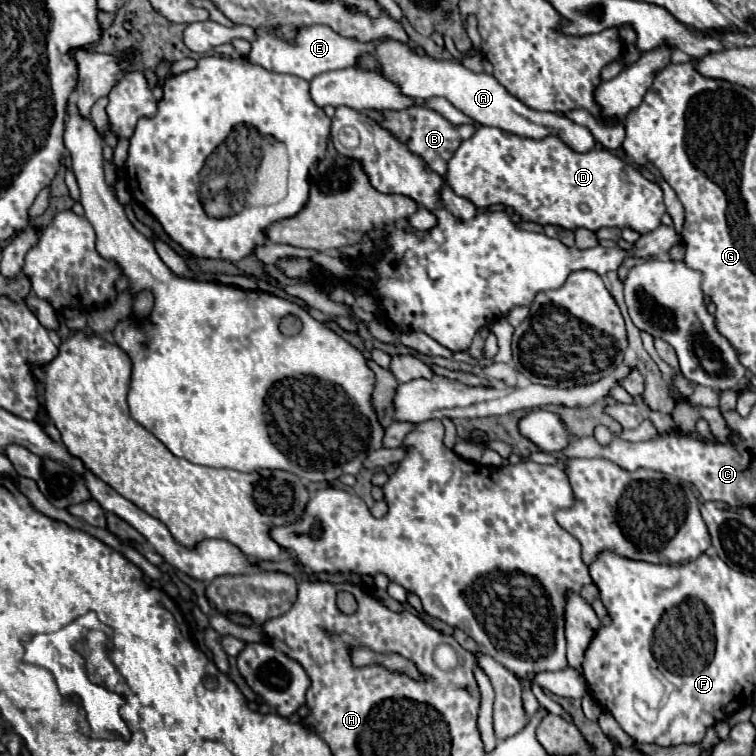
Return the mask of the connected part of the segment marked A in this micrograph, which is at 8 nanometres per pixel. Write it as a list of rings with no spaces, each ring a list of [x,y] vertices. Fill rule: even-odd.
[[[382,41],[376,45],[374,53],[366,53],[366,55],[358,57],[356,67],[364,69],[364,71],[380,73],[384,79],[398,85],[402,95],[412,97],[416,101],[426,101],[430,97],[444,97],[456,109],[460,109],[462,113],[466,113],[480,125],[498,127],[502,131],[514,133],[518,137],[528,137],[528,139],[544,139],[548,135],[556,135],[576,153],[588,153],[596,147],[596,141],[586,127],[576,125],[566,115],[542,113],[542,111],[530,109],[520,99],[512,97],[494,79],[494,75],[472,73],[470,69],[466,69],[462,63],[456,63],[456,61],[444,61],[444,59],[434,59],[430,55],[418,55],[408,43]]]

